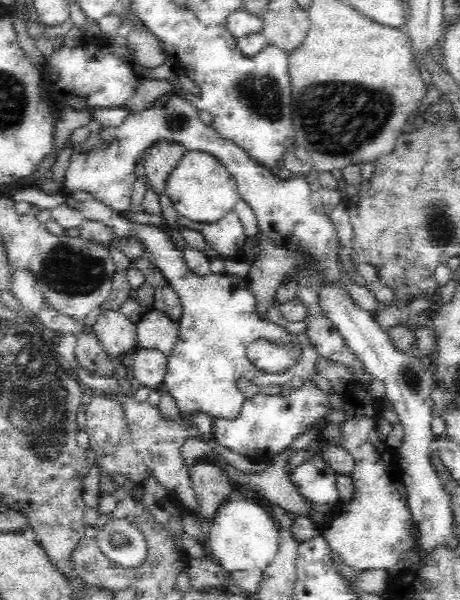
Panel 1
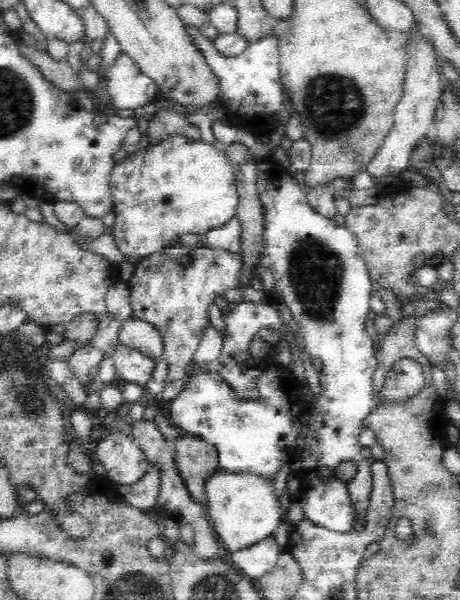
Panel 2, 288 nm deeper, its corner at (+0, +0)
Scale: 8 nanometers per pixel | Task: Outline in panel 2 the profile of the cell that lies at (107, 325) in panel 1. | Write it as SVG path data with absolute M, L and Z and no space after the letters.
M134 318L122 322L118 330L118 346L146 352L146 356L150 356L154 362L160 362L162 354L166 352L166 340L158 336L152 324L146 324Z

